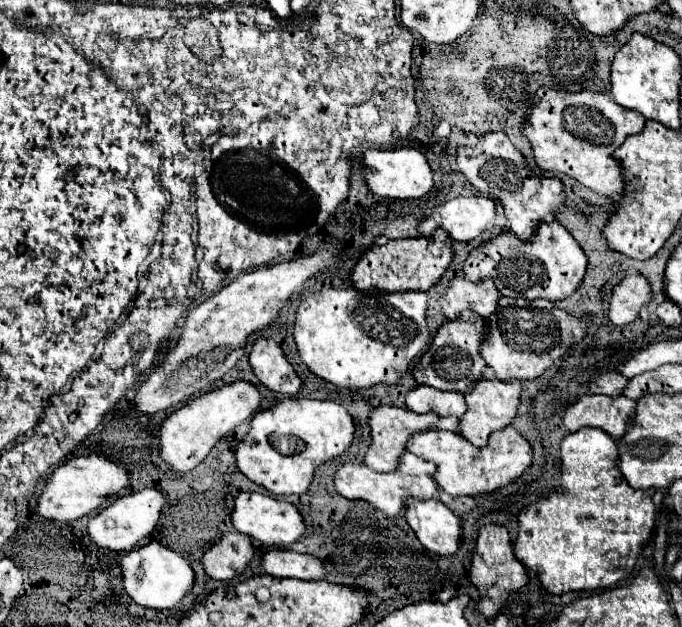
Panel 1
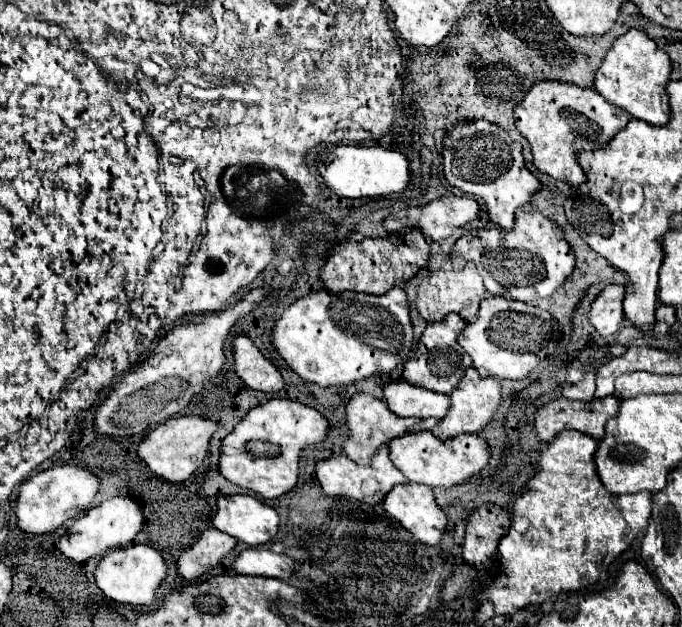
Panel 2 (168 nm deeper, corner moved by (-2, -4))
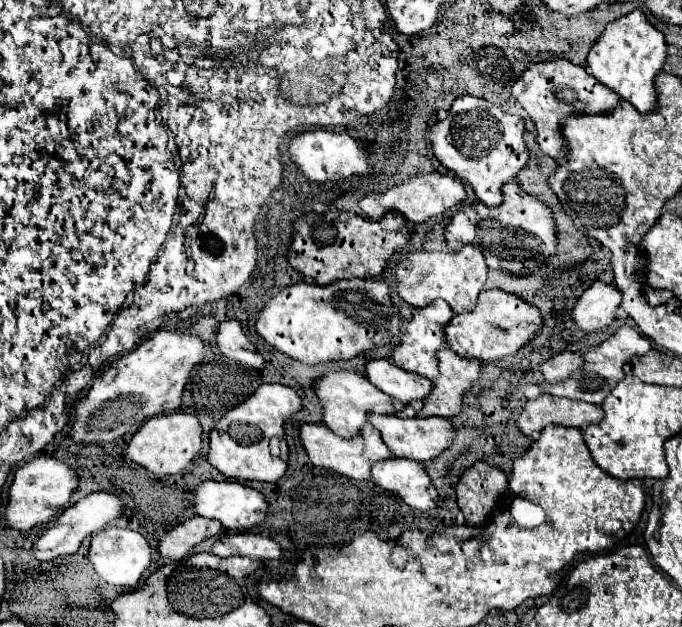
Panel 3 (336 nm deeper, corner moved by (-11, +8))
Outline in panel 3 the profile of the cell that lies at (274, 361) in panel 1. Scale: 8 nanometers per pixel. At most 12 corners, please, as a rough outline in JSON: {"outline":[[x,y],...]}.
{"outline":[[240,321],[220,323],[216,343],[232,361],[264,369],[266,359]]}

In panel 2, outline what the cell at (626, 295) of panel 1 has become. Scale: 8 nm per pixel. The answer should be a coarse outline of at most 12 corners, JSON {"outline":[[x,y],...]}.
{"outline":[[607,285],[591,305],[601,337],[621,329],[623,285]]}

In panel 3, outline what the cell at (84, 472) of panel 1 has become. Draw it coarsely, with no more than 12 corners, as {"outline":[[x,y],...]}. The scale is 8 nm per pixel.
{"outline":[[34,457],[8,493],[8,525],[56,519],[80,485],[64,461]]}

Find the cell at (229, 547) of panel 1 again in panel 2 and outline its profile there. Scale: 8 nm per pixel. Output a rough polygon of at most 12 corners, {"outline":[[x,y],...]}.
{"outline":[[203,529],[181,551],[177,571],[207,575],[237,545],[227,533]]}

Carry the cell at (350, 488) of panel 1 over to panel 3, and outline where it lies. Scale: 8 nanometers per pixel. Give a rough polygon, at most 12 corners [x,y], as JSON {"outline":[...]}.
{"outline":[[306,423],[300,439],[314,465],[368,481],[372,465],[392,457],[366,425],[340,439]]}

